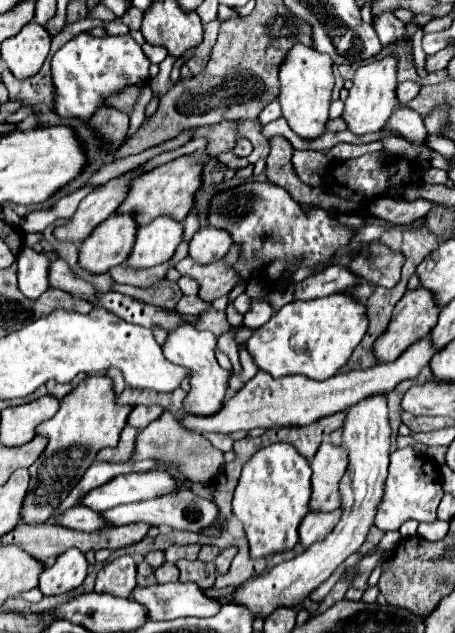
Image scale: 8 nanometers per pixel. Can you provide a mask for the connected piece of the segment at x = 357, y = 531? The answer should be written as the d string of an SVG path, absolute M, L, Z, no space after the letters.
M371 396L351 406L347 410L347 418L343 424L343 448L349 452L349 466L339 484L343 514L333 532L325 540L309 546L297 558L273 566L263 576L235 588L231 596L219 596L219 600L223 604L225 602L243 604L255 616L259 614L269 616L279 606L301 604L305 596L309 596L323 580L327 580L337 570L339 564L347 560L347 556L357 552L369 528L373 526L373 516L377 514L377 506L381 504L385 492L385 480L389 474L389 434L391 428L387 420L385 396Z

